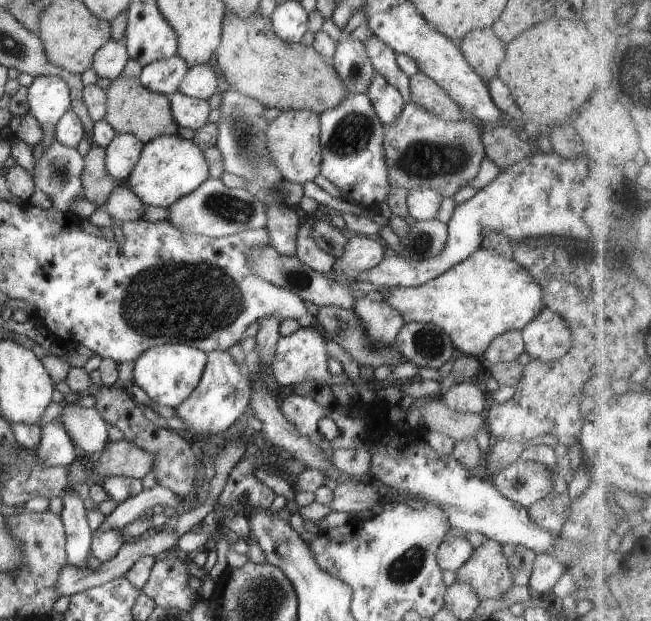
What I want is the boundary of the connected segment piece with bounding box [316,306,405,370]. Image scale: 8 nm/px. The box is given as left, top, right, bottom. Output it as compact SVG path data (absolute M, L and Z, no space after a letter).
M334 306L320 307L316 318L317 322L324 329L325 336L342 346L346 353L352 357L352 361L357 362L360 366L372 366L374 369L377 369L379 366L388 366L394 370L397 365L405 361L396 344L386 345L377 341L371 341L366 334L364 324L361 324L360 318L353 309L345 310Z

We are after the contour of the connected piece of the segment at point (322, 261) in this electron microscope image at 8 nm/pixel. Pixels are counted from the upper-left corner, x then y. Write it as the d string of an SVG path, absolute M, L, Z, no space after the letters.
M307 215L301 220L297 233L297 260L319 274L328 276L336 259L327 251L321 250L313 238L313 225L317 216Z

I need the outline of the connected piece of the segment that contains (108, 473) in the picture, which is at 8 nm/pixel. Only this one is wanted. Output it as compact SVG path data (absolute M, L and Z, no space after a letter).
M124 439L117 442L108 441L101 458L93 468L93 472L101 479L100 483L109 477L143 479L152 470L152 454L138 449Z

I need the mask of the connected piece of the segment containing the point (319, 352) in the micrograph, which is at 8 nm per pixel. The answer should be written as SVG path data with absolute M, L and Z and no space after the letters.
M301 327L294 334L281 338L275 349L275 360L272 362L271 370L273 378L277 381L281 391L290 388L291 385L299 384L303 380L321 382L328 378L333 370L332 363L326 352L327 340L315 327Z

